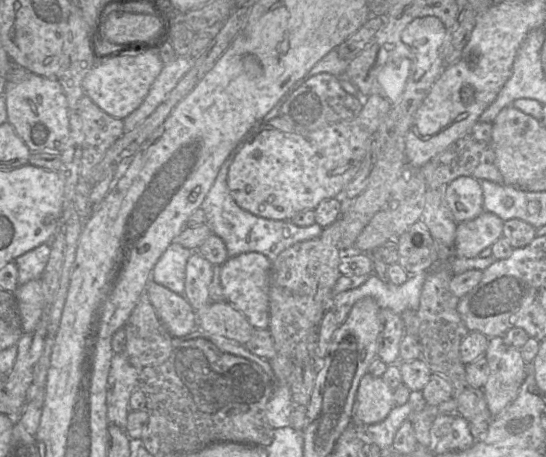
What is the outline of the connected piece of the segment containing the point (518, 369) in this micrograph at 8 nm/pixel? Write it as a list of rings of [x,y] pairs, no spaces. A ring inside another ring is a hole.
[[[503,336],[489,338],[484,356],[488,362],[488,377],[482,389],[494,417],[517,397],[526,376],[526,362],[520,349],[507,345]]]

